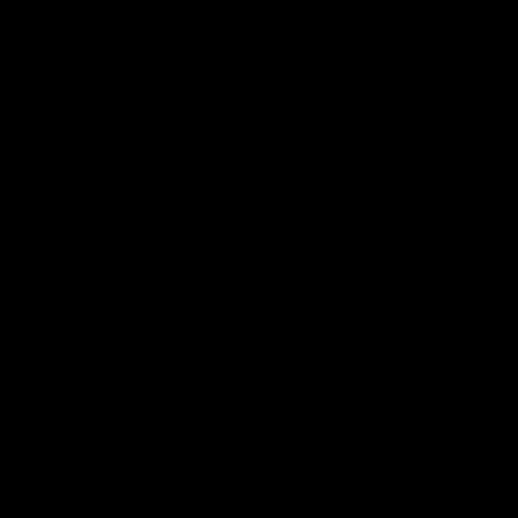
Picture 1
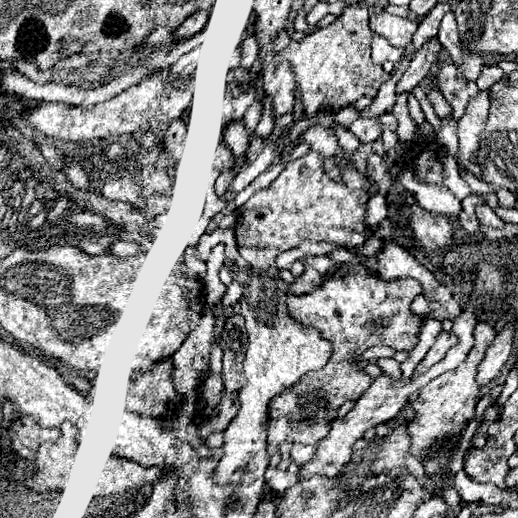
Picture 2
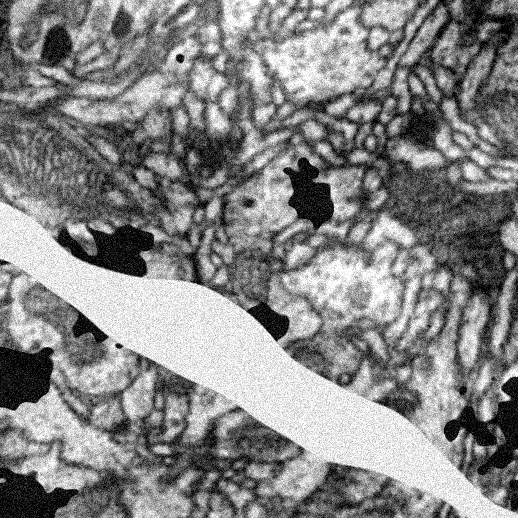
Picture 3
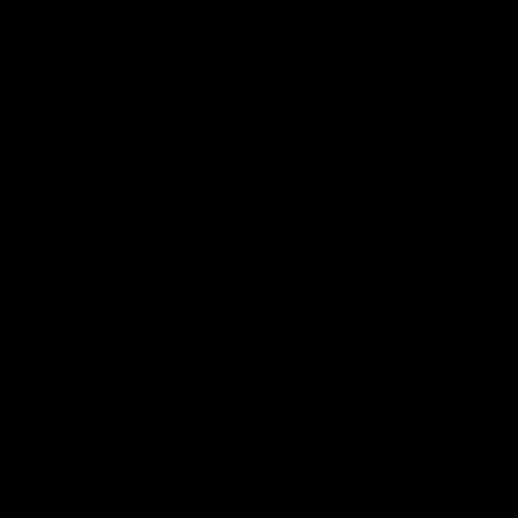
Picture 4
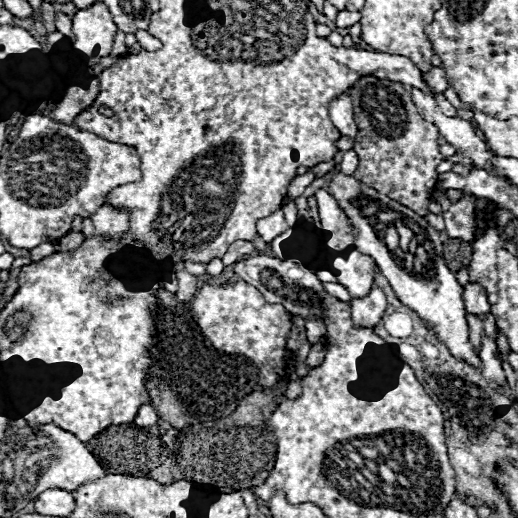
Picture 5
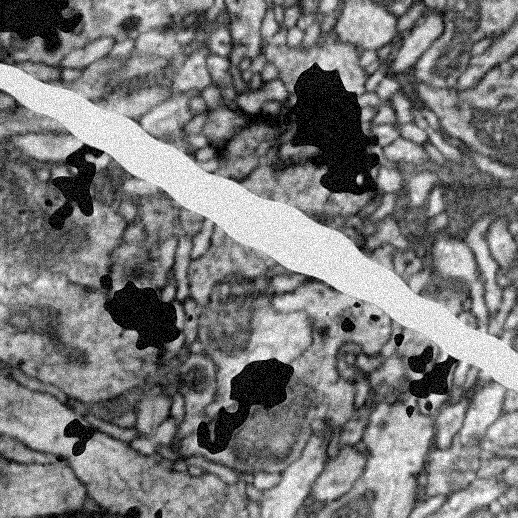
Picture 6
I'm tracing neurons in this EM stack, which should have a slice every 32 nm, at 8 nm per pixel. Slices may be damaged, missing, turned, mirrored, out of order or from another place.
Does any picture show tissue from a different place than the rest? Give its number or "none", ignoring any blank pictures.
5

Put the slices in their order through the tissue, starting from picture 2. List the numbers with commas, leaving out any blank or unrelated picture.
2, 3, 6

